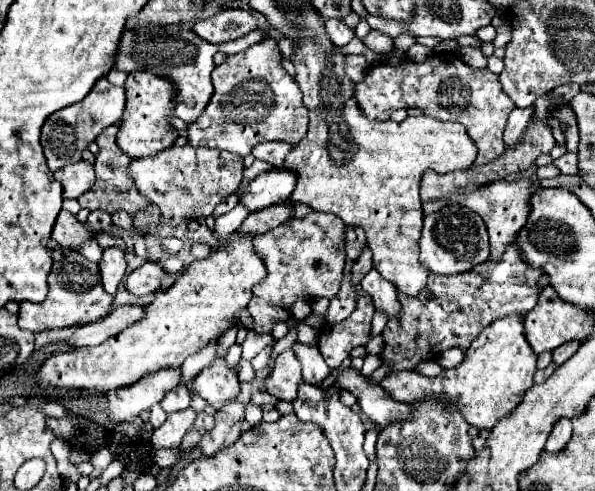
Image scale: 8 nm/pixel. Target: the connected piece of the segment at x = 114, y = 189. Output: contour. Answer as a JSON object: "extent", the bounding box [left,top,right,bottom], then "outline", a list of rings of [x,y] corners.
{"extent":[78,125,150,215],"outline":[[[110,125],[110,127],[106,127],[106,129],[98,135],[96,143],[98,143],[98,147],[100,147],[100,153],[96,156],[94,163],[96,173],[94,187],[92,187],[90,191],[86,191],[86,193],[78,199],[78,203],[80,203],[80,207],[86,207],[86,209],[90,209],[90,211],[92,211],[92,209],[102,209],[102,211],[108,211],[110,215],[116,213],[116,211],[126,211],[126,213],[130,213],[130,215],[136,215],[136,213],[144,211],[144,209],[150,205],[150,201],[148,201],[148,197],[140,195],[140,191],[136,189],[136,185],[134,185],[134,181],[132,181],[132,177],[128,177],[128,165],[130,165],[132,157],[128,157],[128,155],[116,145],[116,133],[118,133],[118,127],[116,127],[116,125]]]}

